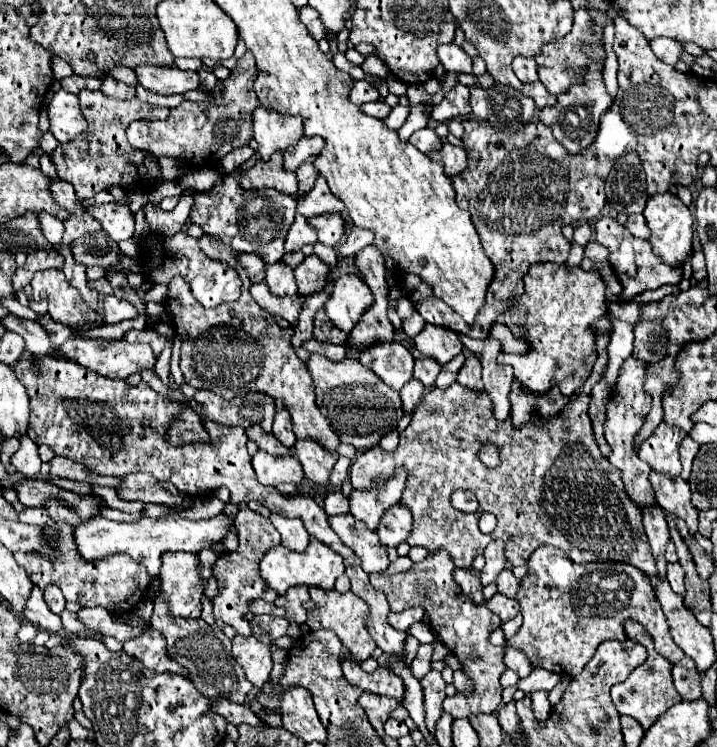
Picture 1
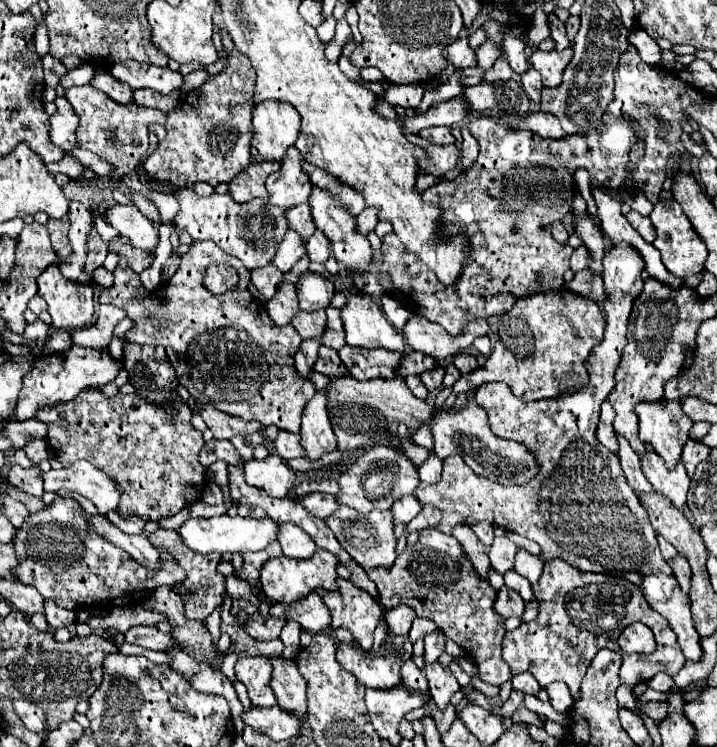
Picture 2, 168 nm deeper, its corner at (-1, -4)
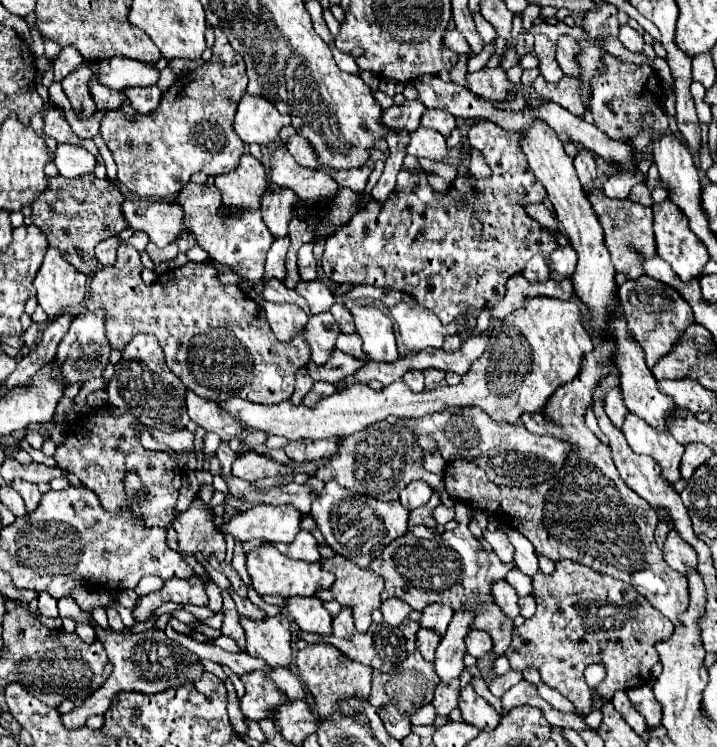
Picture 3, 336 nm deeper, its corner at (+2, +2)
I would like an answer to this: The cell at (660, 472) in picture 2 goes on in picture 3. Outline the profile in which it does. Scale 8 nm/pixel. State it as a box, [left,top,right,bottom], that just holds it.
[622,413,684,483]

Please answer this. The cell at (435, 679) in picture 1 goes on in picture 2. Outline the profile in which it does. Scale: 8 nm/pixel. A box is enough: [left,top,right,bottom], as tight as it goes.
[425,663,459,709]

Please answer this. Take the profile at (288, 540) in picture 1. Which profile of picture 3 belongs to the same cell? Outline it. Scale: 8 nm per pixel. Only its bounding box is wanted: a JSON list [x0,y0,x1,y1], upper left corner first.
[274,529,322,563]

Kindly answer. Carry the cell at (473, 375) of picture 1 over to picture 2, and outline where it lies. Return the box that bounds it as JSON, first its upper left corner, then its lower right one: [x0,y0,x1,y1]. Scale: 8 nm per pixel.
[453,353,479,375]

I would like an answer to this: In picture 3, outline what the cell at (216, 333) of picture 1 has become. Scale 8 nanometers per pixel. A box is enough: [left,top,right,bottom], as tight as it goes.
[86,245,310,405]

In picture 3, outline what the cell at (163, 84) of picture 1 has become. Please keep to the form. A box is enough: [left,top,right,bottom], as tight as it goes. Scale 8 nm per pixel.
[98,57,158,89]

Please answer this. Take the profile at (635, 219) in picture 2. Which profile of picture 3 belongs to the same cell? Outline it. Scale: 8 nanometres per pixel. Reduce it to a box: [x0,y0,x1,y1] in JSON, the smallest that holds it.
[586,187,656,281]

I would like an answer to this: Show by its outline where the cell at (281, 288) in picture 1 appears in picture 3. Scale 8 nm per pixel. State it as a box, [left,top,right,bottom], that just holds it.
[264,303,308,343]

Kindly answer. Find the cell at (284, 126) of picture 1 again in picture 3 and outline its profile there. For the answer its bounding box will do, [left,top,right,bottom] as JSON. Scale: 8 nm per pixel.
[234,93,290,145]

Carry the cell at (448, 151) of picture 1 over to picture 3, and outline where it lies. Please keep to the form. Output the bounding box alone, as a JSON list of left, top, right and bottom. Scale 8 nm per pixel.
[406,127,448,161]

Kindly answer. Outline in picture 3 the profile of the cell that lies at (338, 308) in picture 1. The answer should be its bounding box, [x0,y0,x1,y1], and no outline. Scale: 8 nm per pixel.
[350,303,398,363]

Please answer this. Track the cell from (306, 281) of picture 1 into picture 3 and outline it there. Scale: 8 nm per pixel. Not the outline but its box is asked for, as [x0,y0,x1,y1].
[296,281,336,315]

